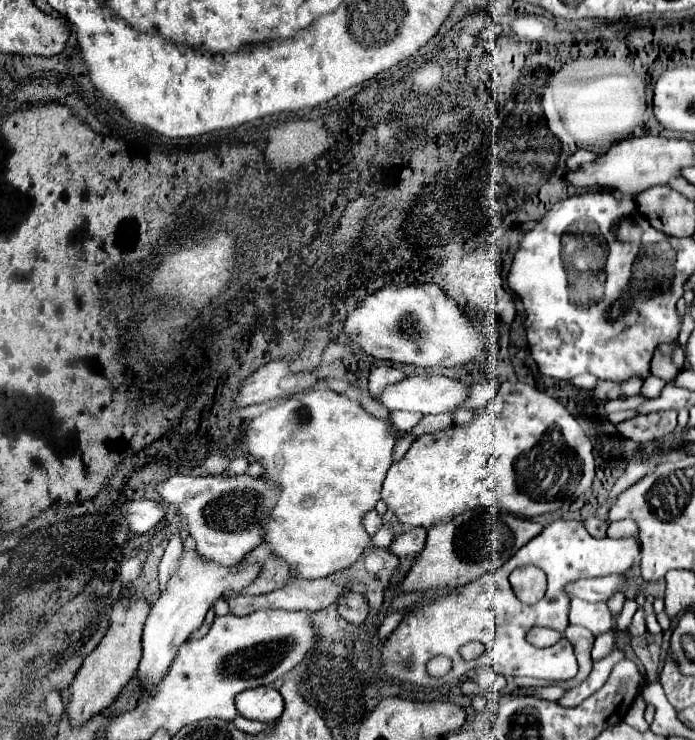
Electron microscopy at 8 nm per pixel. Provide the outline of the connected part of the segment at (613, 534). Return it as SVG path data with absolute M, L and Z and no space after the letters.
M630 518L628 520L620 520L620 522L610 522L608 536L610 538L628 538L628 536L638 538L638 526Z

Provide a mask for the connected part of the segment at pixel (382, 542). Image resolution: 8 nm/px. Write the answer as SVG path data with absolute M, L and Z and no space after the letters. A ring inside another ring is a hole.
M380 526L378 532L376 532L374 538L372 538L372 544L374 544L374 546L380 546L380 548L388 548L388 546L392 544L392 540L394 540L392 528L390 528L390 526Z

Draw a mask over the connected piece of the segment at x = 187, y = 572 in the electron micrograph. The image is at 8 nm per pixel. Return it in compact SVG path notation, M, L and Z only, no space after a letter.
M182 550L178 568L170 576L166 592L152 606L144 626L144 636L142 636L144 656L140 660L138 672L134 674L134 678L138 678L138 682L142 684L144 692L150 692L156 684L160 684L168 666L174 660L178 646L186 642L196 628L200 628L208 608L214 606L214 602L224 594L244 590L252 580L256 580L258 572L260 564L256 562L248 564L246 560L242 560L236 566L226 568L226 566L216 566L216 562L204 562L204 558L200 558L200 554L196 554L194 550Z

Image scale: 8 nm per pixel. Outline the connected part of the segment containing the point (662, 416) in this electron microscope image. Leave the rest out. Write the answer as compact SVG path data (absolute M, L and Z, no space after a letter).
M650 412L642 414L630 420L624 420L618 424L618 432L626 440L636 442L652 442L666 434L670 434L676 428L676 412Z

